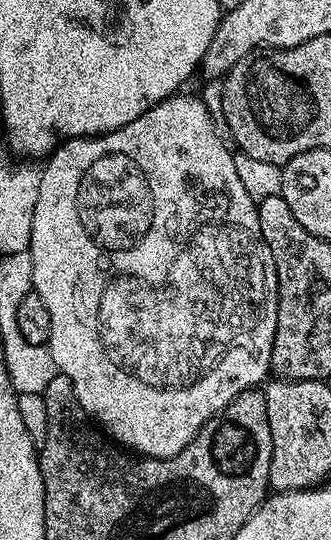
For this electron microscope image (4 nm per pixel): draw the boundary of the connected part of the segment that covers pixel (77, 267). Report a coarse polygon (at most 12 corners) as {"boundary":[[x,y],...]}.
{"boundary":[[197,97],[40,170],[47,348],[179,455],[271,373],[277,272]]}

